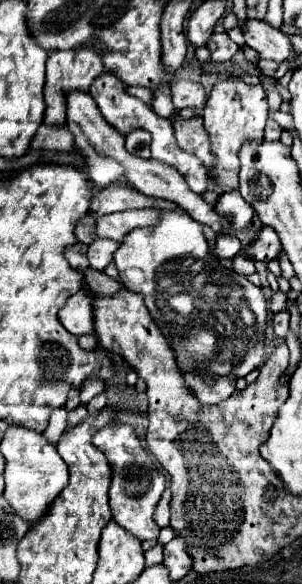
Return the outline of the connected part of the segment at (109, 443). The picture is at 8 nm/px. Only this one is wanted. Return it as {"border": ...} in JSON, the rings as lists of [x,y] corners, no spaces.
{"border":[[[113,422],[101,428],[93,436],[93,444],[99,446],[101,452],[105,452],[113,468],[113,478],[109,488],[109,504],[113,510],[113,520],[139,540],[157,540],[161,528],[153,520],[153,512],[165,490],[165,478],[163,472],[159,470],[157,460],[141,448],[133,426],[123,422]]]}

